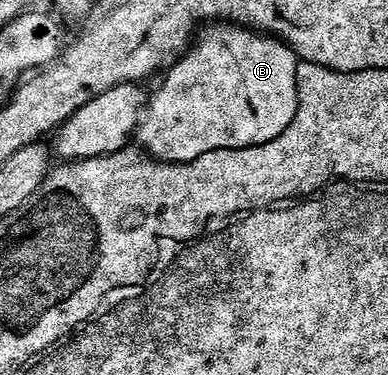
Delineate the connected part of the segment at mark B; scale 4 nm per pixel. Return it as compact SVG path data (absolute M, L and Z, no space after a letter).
M209 26L204 29L205 37L198 39L193 47L188 49L187 54L182 55L177 63L164 73L165 81L157 93L152 93L149 107L141 121L139 129L140 147L155 160L166 164L190 164L195 158L203 158L203 154L211 154L215 150L227 150L228 148L257 148L260 144L270 144L275 138L279 138L291 126L291 122L297 113L297 55L293 49L280 38L274 38L269 34L262 34L256 30L250 30L245 26Z

